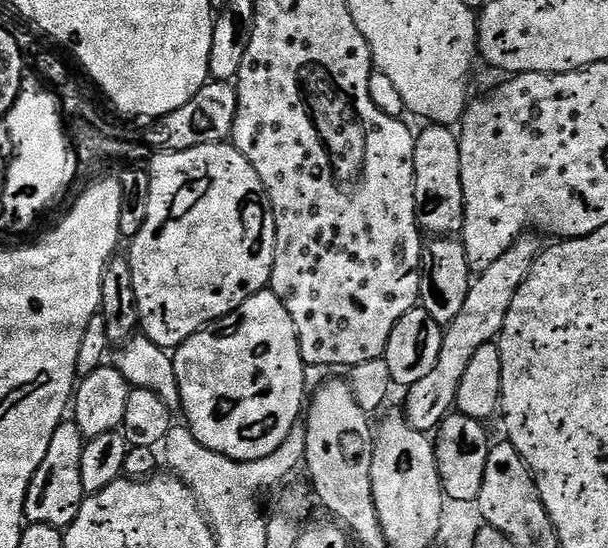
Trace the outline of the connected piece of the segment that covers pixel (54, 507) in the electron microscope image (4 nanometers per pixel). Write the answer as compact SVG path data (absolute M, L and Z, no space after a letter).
M65 418L50 438L50 450L42 458L42 466L34 474L24 503L24 519L28 524L45 524L64 530L78 518L86 493L82 482L82 456L86 437L75 419Z

